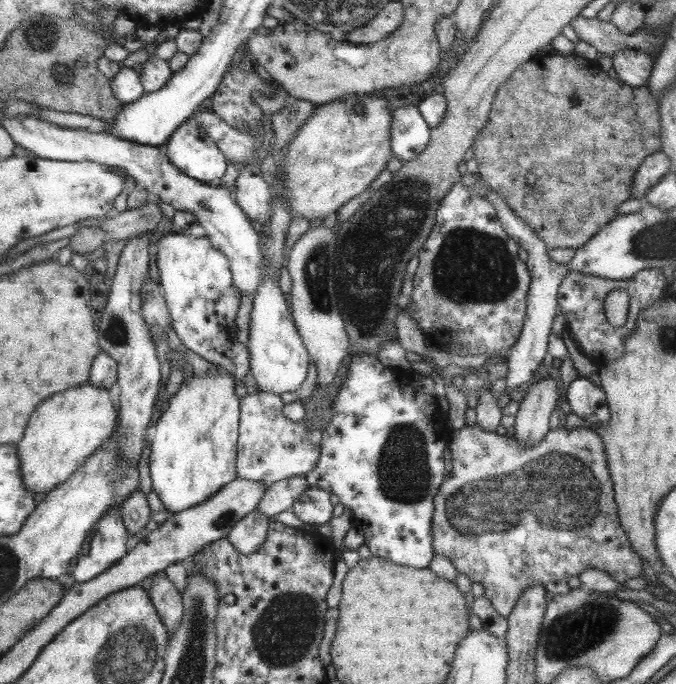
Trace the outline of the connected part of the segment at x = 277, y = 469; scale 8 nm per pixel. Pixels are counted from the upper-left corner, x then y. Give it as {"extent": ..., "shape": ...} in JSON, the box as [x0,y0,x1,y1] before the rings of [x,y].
{"extent":[238,391,321,486],"shape":[[[252,391],[242,397],[239,415],[238,478],[263,483],[265,486],[291,477],[307,476],[315,469],[321,454],[321,436],[317,431],[309,432],[304,422],[293,422],[283,414],[283,402],[273,392]]]}

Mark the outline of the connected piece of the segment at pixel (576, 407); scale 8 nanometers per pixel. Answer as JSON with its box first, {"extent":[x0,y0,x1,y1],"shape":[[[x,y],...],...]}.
{"extent":[565,377,609,425],"shape":[[[586,377],[574,378],[565,390],[565,400],[575,416],[590,425],[607,422],[609,413],[603,390]]]}

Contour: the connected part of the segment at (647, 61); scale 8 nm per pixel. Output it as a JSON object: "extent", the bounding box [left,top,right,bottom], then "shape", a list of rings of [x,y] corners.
{"extent":[611,48,653,87],"shape":[[[630,48],[614,52],[611,62],[617,78],[634,87],[644,85],[650,76],[653,64],[647,53]]]}

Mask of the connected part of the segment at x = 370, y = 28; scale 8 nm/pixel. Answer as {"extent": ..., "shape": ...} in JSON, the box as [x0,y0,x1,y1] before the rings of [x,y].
{"extent":[345,1,404,45],"shape":[[[390,1],[362,27],[345,33],[345,40],[352,45],[369,44],[383,40],[401,26],[404,10],[399,1]]]}

